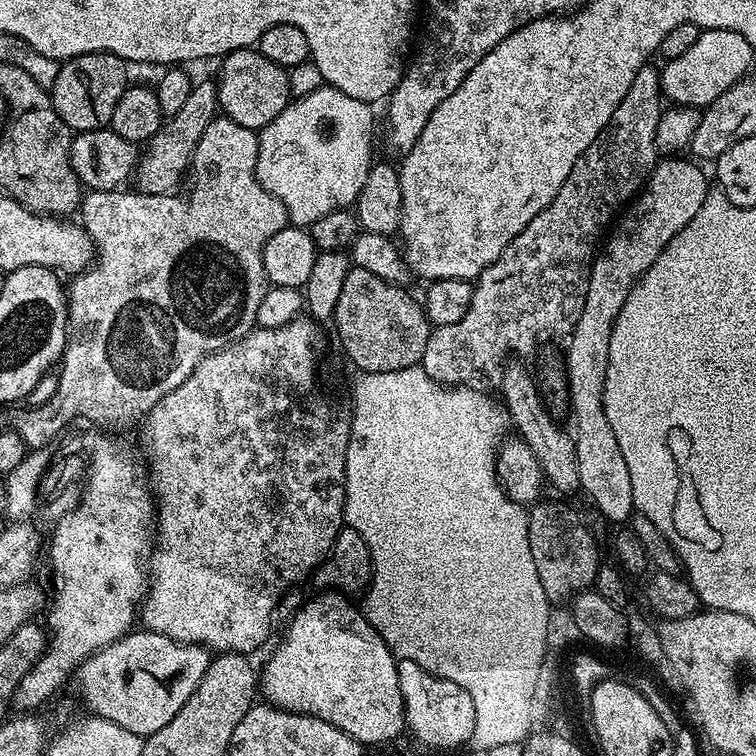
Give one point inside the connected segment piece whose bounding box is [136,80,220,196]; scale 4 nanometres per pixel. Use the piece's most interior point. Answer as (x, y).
(168, 158)

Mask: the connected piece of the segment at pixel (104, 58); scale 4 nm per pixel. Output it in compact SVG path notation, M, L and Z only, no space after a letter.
M91 52L76 56L73 60L63 61L50 89L52 105L58 118L62 118L62 122L66 122L66 126L71 128L73 133L109 127L114 114L114 106L118 106L118 98L122 98L122 94L130 87L127 68L128 64L122 58L109 52Z

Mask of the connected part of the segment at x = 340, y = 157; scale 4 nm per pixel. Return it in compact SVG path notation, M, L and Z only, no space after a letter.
M322 86L309 96L293 99L274 122L259 129L256 177L284 203L293 225L310 226L326 214L355 205L374 165L372 111L350 94Z

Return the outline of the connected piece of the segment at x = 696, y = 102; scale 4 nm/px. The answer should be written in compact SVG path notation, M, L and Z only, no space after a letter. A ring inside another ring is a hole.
M705 28L701 31L698 42L678 58L667 61L659 69L660 90L663 99L672 106L682 106L703 110L716 98L722 98L730 86L749 75L748 67L752 64L754 50L742 34L729 28Z

